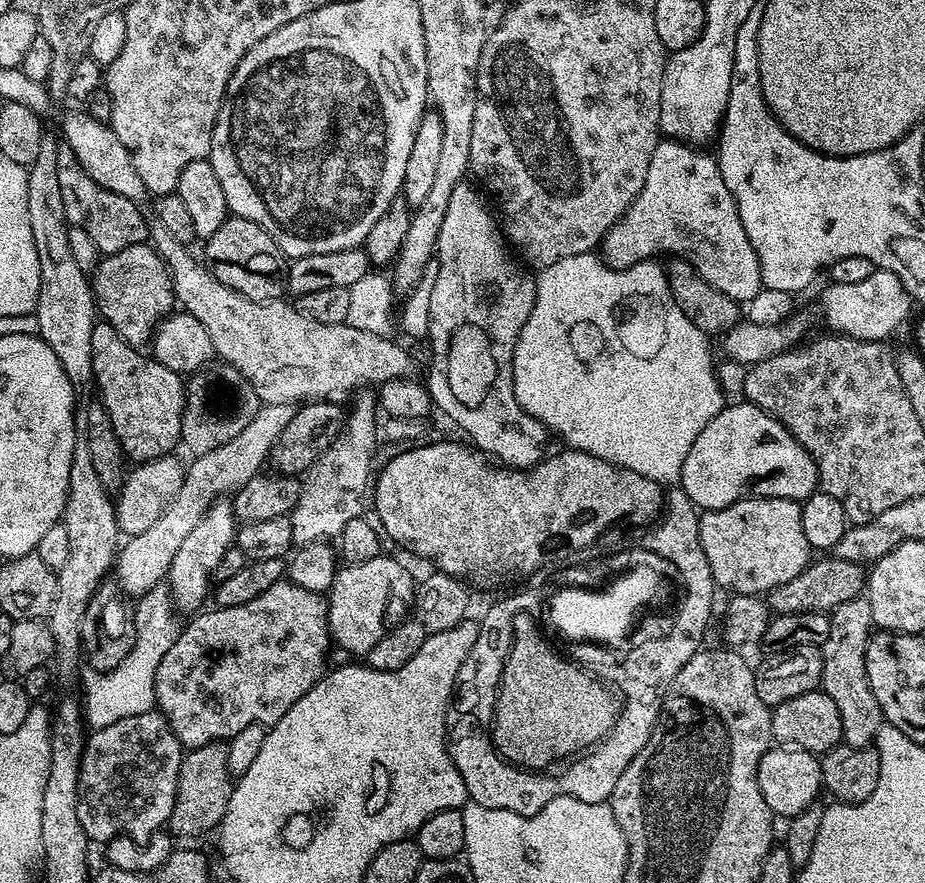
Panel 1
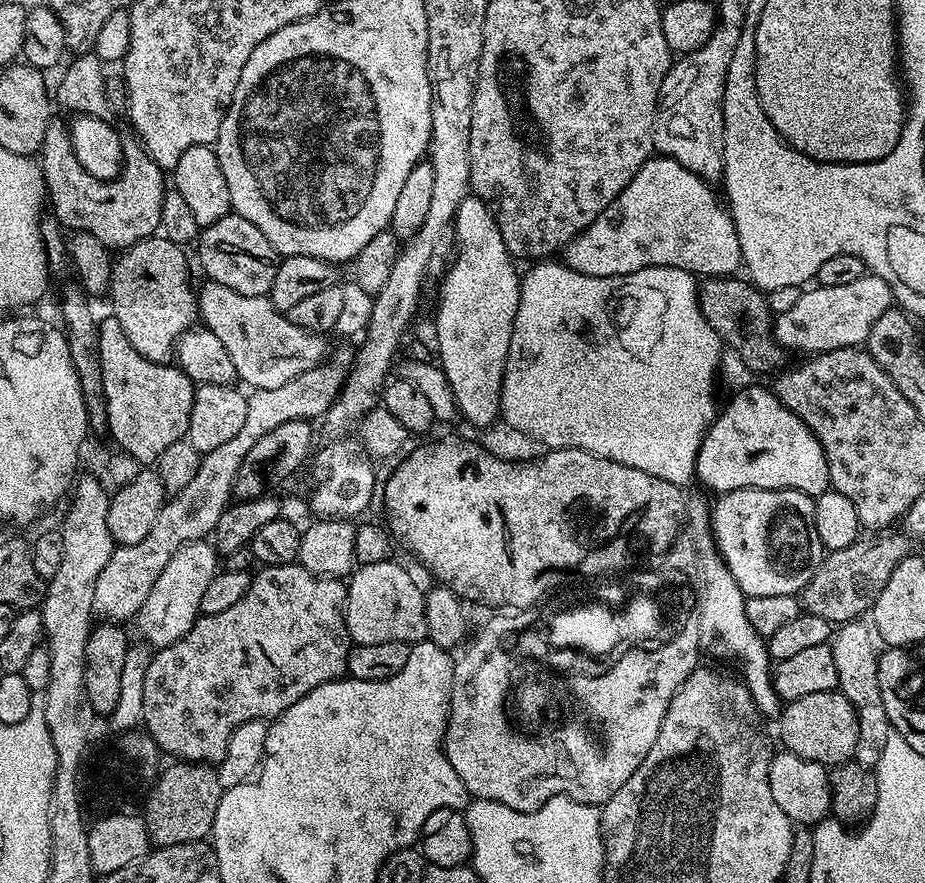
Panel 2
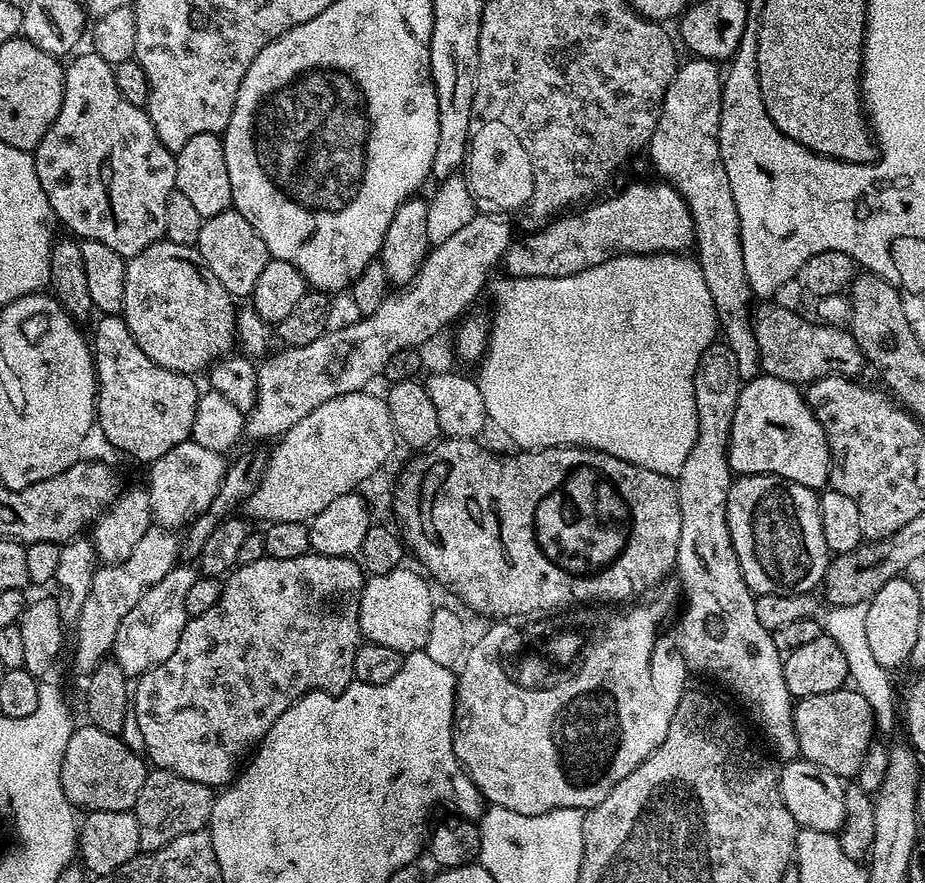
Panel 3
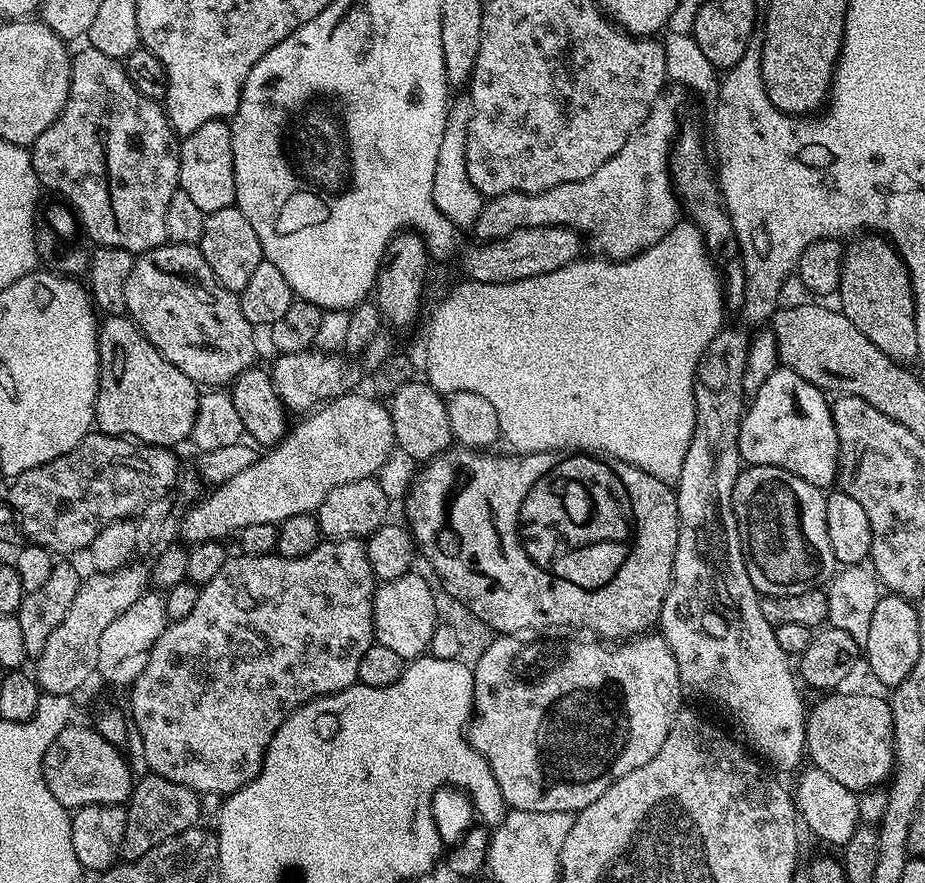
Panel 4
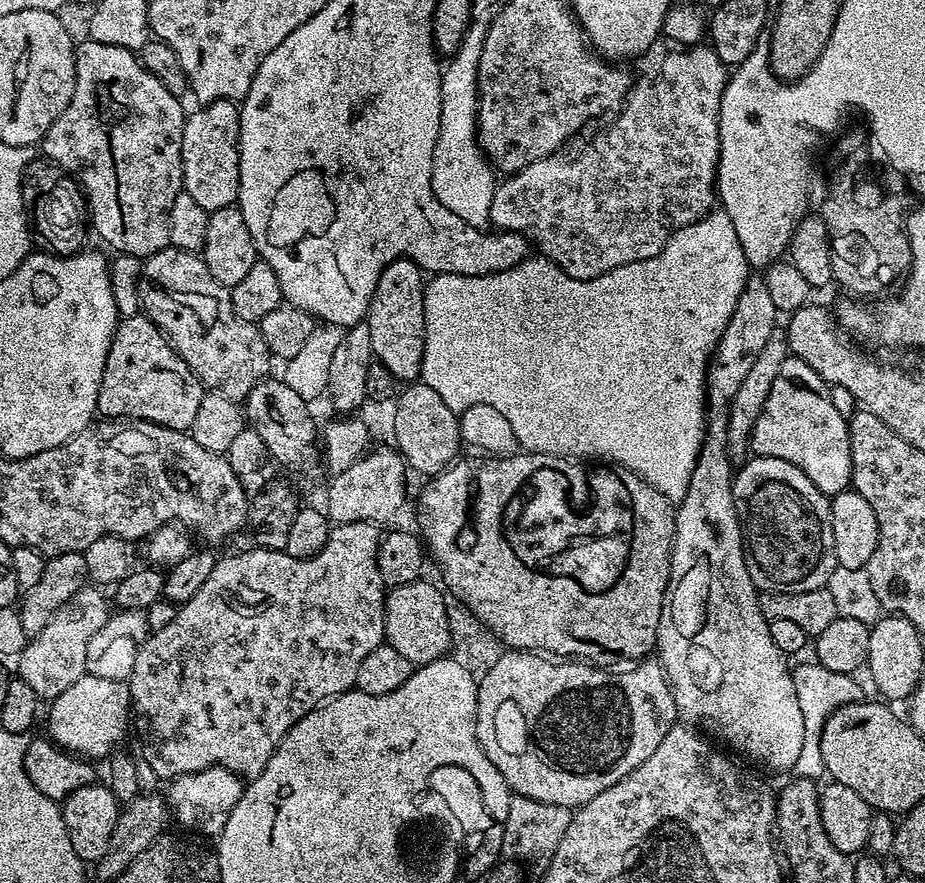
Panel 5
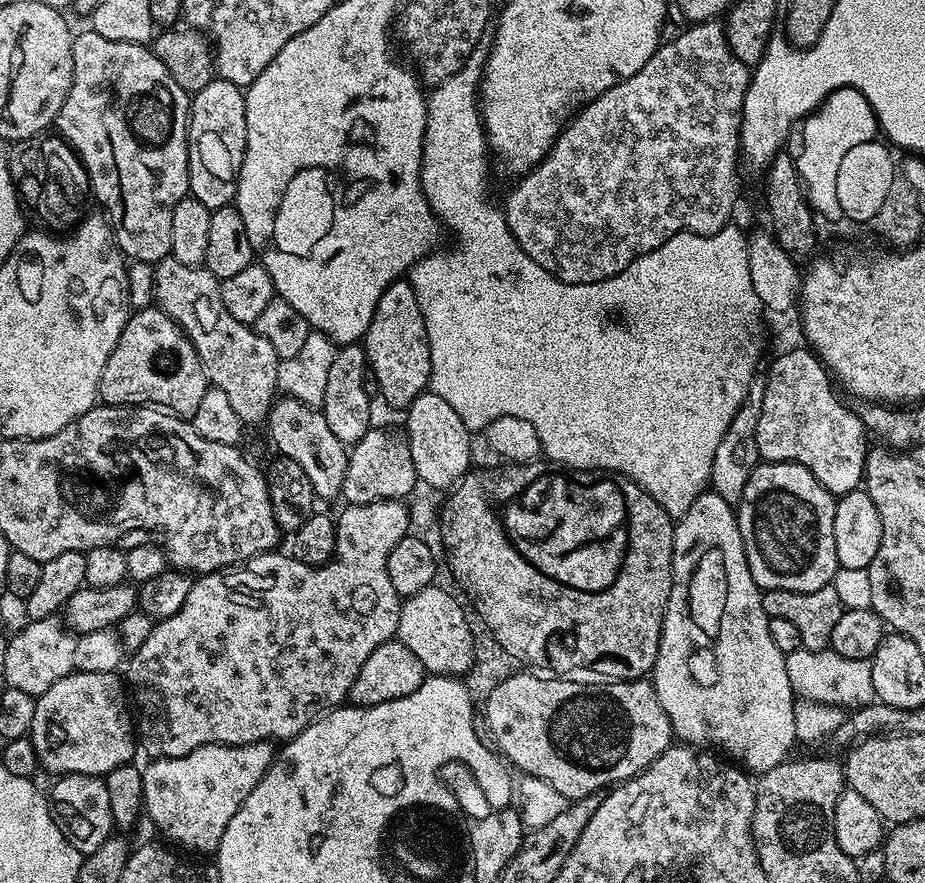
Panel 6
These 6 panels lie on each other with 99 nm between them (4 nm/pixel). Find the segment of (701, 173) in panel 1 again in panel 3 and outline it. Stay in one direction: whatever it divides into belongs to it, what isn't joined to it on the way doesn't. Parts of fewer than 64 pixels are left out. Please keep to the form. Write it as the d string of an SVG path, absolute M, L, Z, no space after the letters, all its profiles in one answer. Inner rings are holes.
M655 183L632 184L601 204L589 203L589 208L577 216L565 215L537 227L540 229L521 244L508 245L502 257L502 268L508 271L505 273L509 277L566 278L621 254L687 253L696 242L696 226L688 204L671 184Z

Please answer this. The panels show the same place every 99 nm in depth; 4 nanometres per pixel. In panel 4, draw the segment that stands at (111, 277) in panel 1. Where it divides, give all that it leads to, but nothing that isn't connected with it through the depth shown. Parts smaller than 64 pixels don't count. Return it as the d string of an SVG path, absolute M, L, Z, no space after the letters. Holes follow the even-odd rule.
M165 242L148 252L139 253L130 276L126 278L124 298L127 315L144 331L145 338L162 353L166 362L178 366L178 370L182 370L182 374L186 374L186 378L198 386L223 389L257 363L257 329L246 318L246 314L242 314L239 295L226 290L216 281L197 245Z

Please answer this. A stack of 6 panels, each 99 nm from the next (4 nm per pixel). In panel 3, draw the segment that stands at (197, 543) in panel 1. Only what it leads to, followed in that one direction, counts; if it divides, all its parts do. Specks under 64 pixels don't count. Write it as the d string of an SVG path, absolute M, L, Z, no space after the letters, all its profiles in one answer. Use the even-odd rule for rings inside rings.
M195 567L172 568L170 574L162 578L162 582L146 589L142 598L138 598L138 606L134 606L134 610L122 618L122 626L118 626L110 656L129 678L149 672L154 666L166 662L170 654L174 654L174 646L178 646L178 638L182 638L182 630L190 619L186 614L186 593L197 578Z

